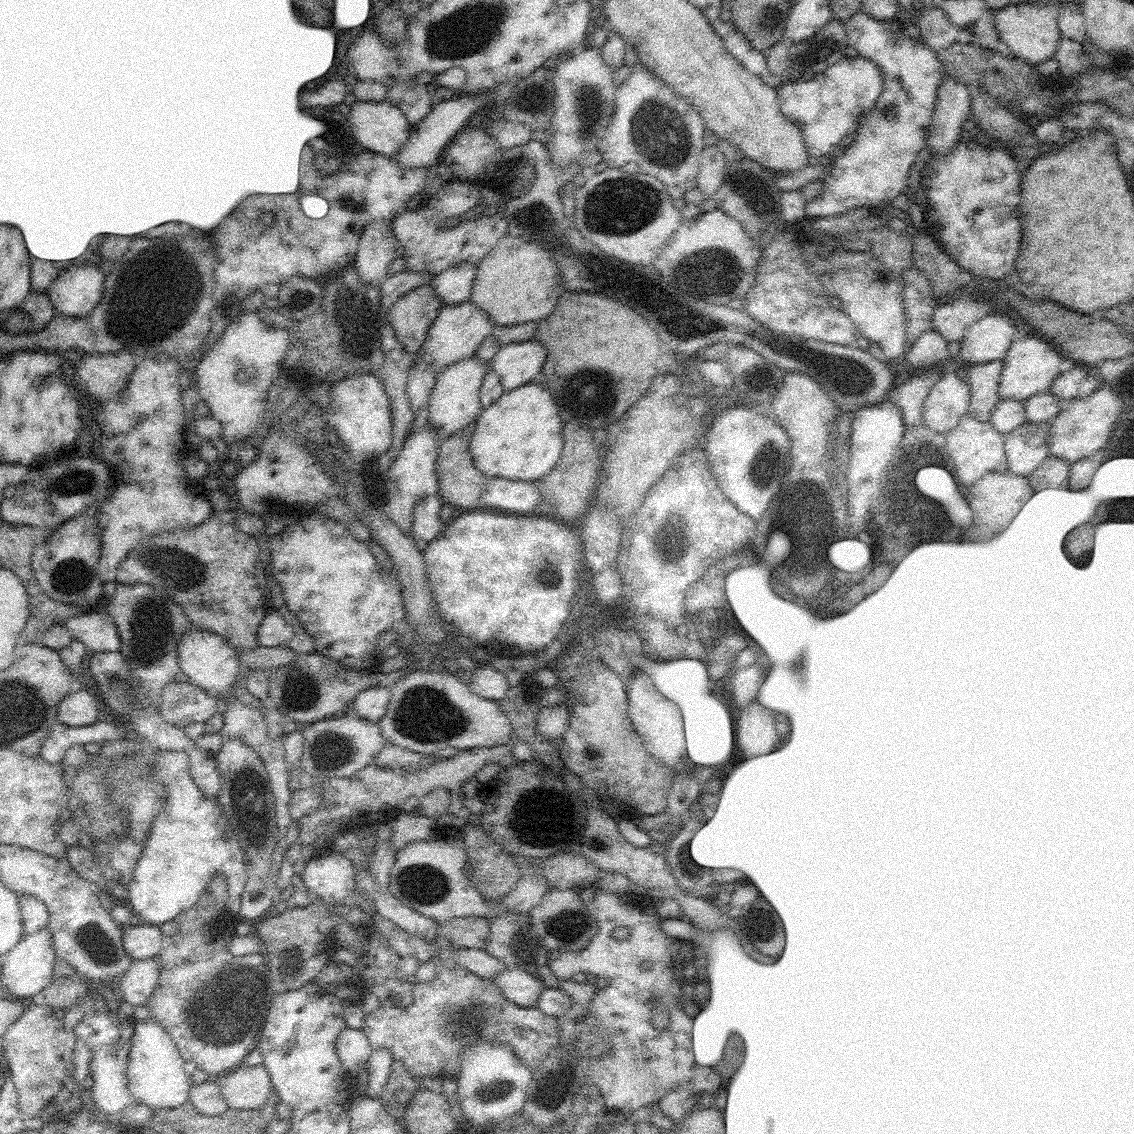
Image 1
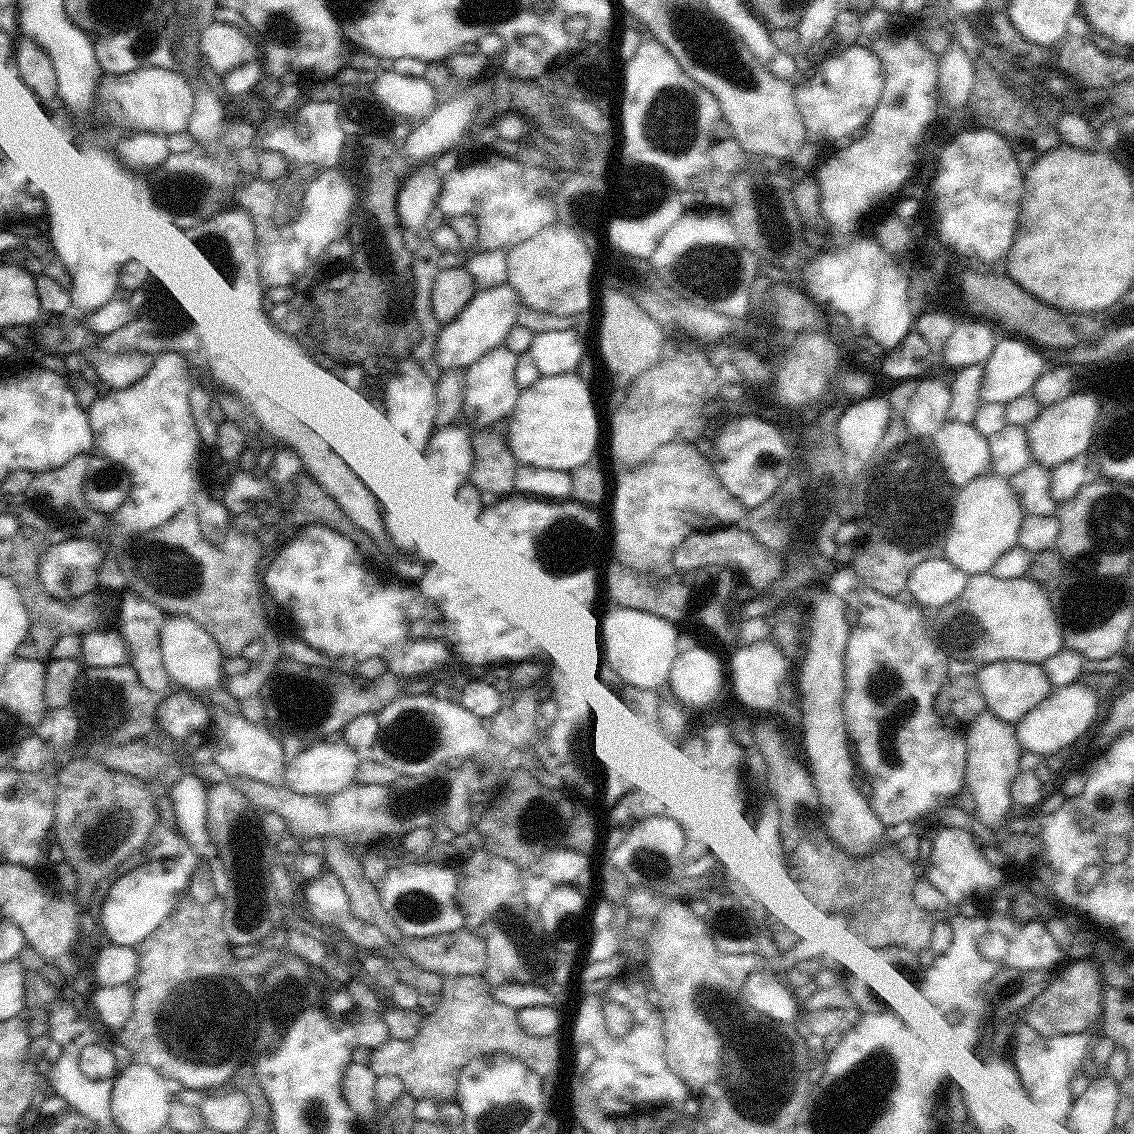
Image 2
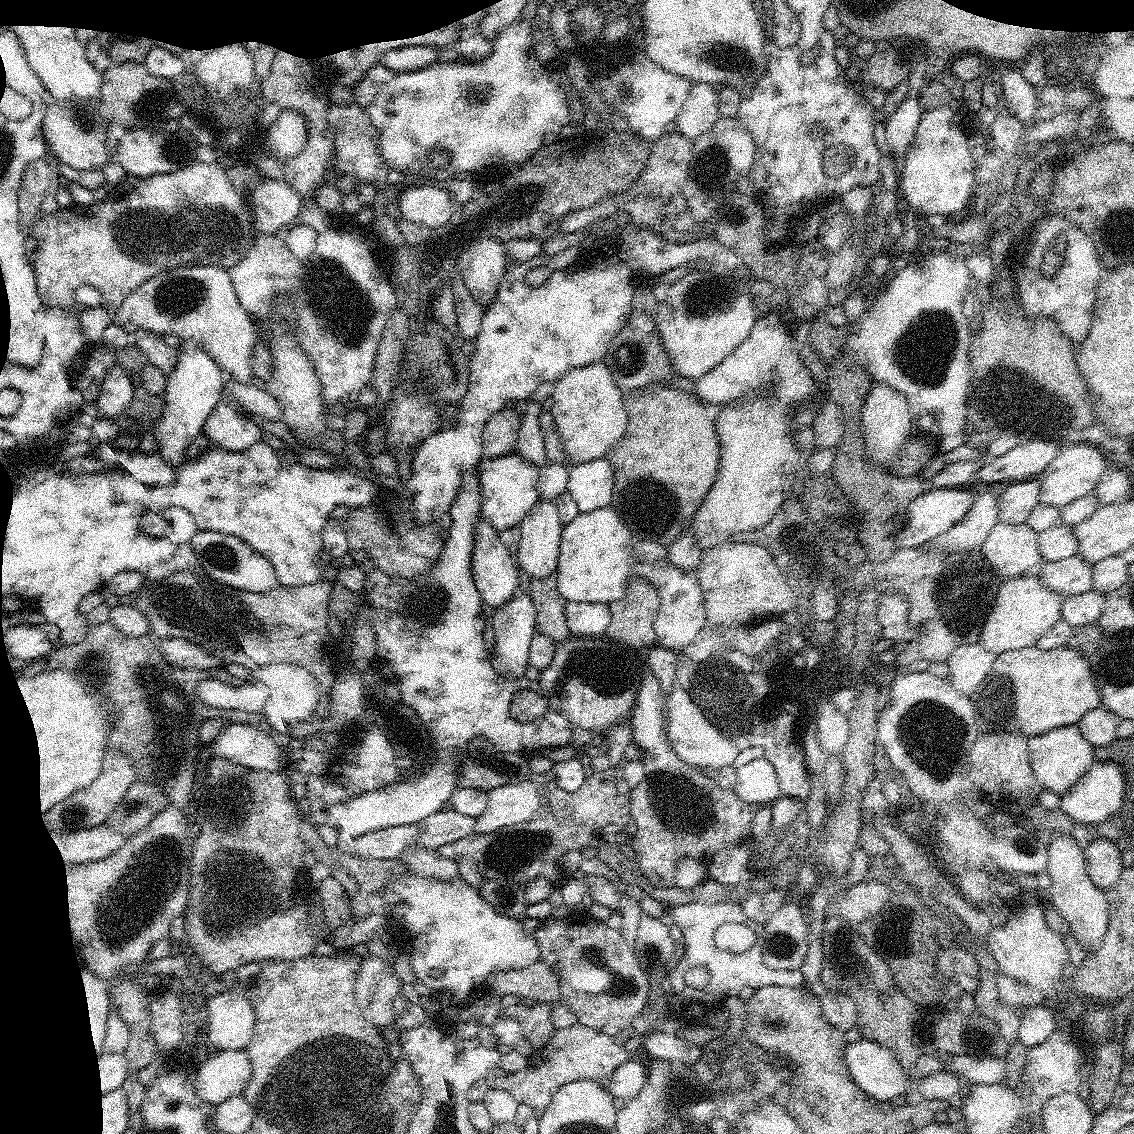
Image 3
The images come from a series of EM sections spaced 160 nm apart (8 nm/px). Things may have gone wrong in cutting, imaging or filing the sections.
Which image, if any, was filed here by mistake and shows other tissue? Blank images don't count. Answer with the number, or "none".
none

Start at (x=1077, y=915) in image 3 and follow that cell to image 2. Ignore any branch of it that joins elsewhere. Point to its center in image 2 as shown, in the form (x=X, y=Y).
(x=993, y=750)

